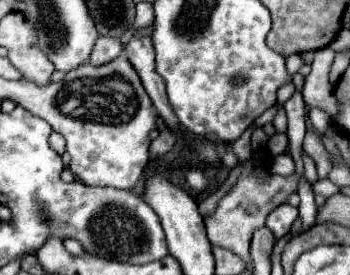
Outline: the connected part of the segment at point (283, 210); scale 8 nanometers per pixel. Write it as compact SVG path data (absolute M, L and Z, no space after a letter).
M283 204L269 214L267 228L275 234L275 238L283 238L285 234L289 234L289 230L297 218L299 218L297 208L293 208L291 204Z

